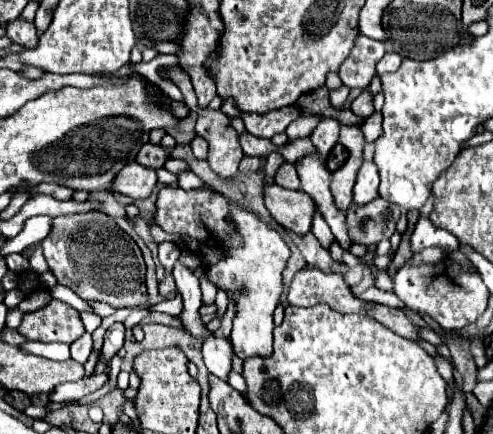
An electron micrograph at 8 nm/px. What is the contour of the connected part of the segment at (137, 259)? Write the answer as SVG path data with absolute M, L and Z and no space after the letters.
M89 211L79 215L65 215L53 219L51 233L41 241L43 255L57 283L73 289L85 301L101 301L115 309L119 307L147 307L147 287L145 287L145 261L137 243L105 213Z

